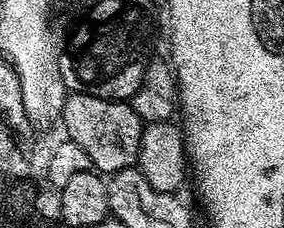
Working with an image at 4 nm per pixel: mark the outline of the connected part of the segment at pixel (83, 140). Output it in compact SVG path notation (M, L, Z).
M71 92L62 108L60 125L66 128L69 141L84 147L84 155L88 155L91 166L99 174L113 175L137 166L144 122L129 101L109 101L96 95Z

